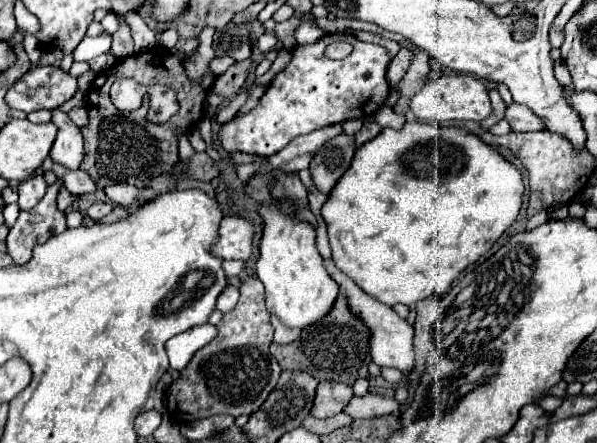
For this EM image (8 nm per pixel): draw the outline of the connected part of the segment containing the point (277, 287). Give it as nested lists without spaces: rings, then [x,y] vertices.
[[[275,203],[281,213],[261,207],[265,217],[265,229],[259,245],[257,277],[265,285],[267,311],[289,329],[305,329],[321,321],[335,305],[339,297],[339,285],[323,271],[321,255],[315,247],[315,229],[295,217],[289,203]]]

